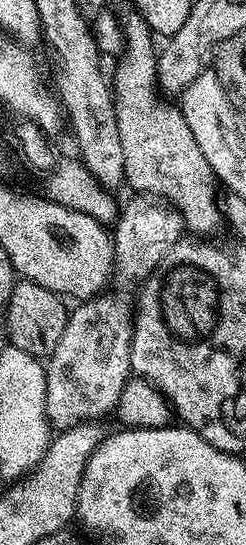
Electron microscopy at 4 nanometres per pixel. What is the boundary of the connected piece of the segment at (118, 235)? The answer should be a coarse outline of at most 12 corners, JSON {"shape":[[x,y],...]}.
{"shape":[[135,194],[113,225],[113,272],[143,282],[182,236],[181,213]]}

